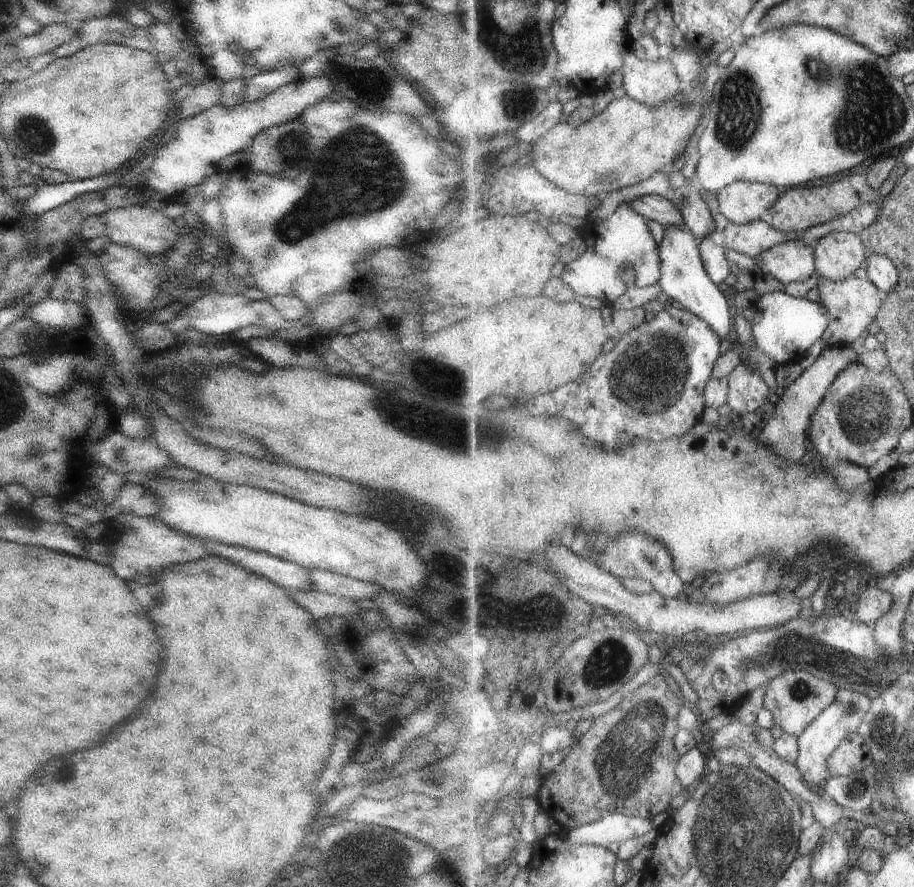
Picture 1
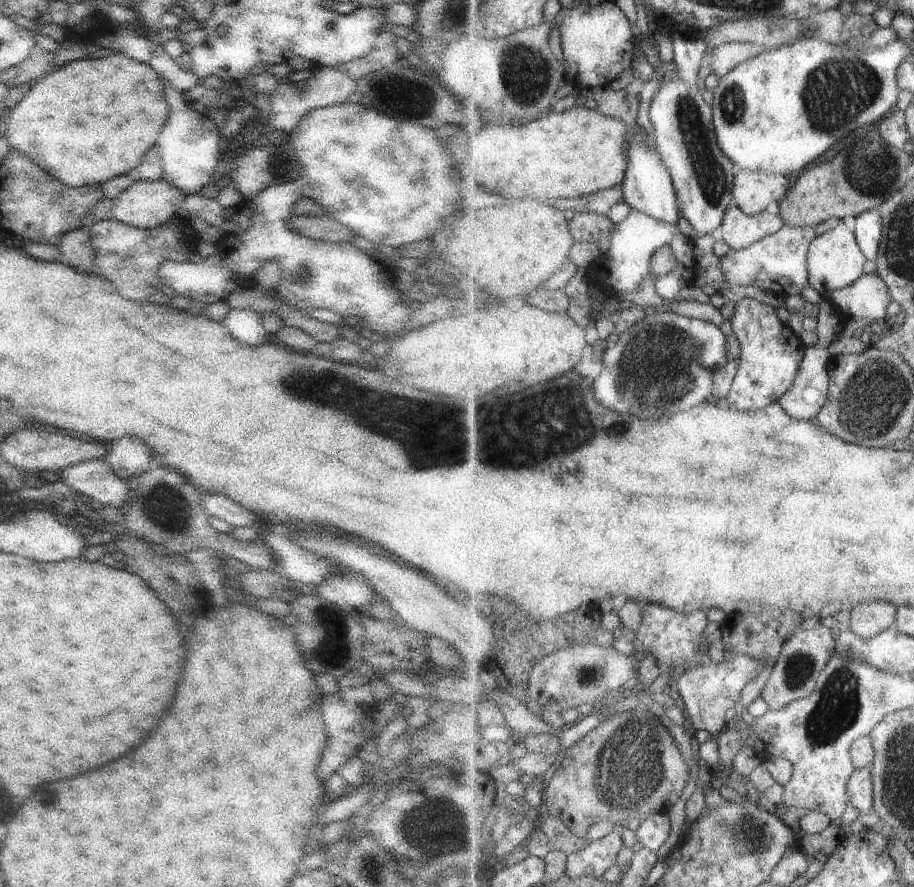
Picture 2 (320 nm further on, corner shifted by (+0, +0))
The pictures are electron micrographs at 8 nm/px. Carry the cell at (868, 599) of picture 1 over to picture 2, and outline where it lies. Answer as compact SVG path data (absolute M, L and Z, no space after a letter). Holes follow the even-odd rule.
M889 602L862 603L851 610L849 629L861 638L873 638L894 626L897 612L898 607Z

